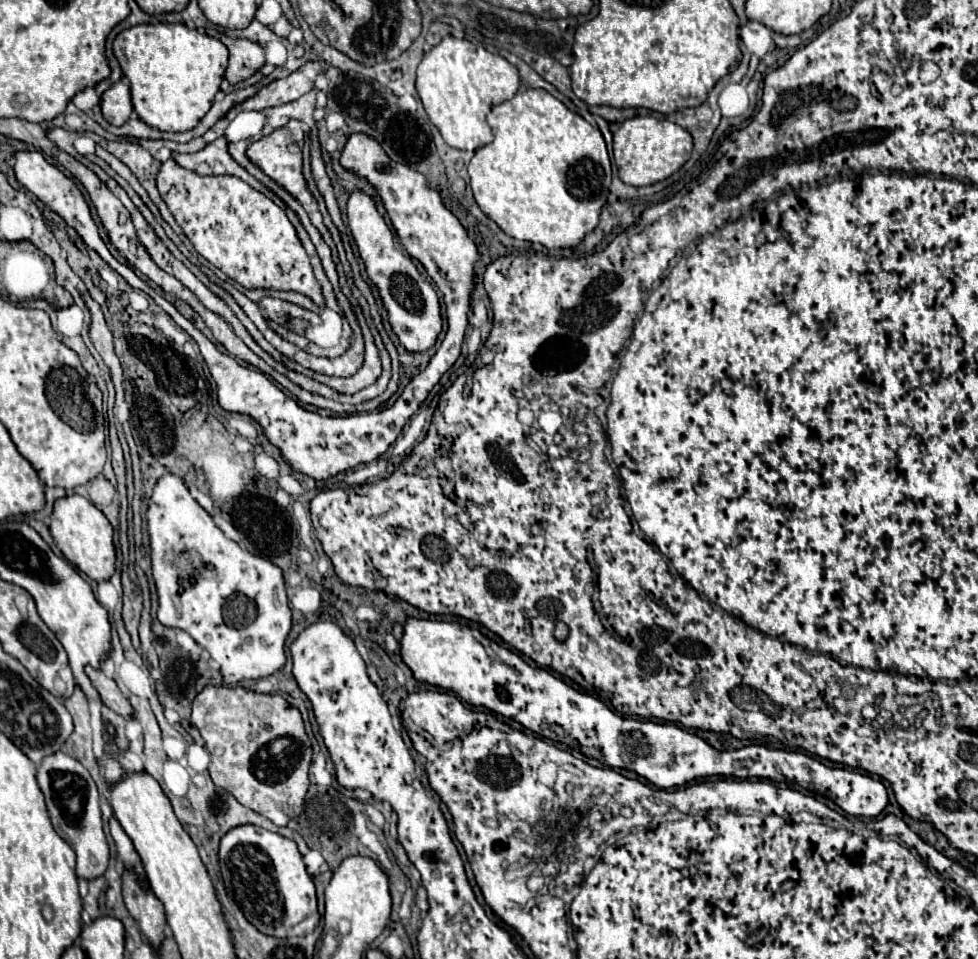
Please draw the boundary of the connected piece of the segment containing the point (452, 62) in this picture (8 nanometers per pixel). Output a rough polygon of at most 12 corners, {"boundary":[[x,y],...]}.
{"boundary":[[446,36],[416,90],[446,144],[494,140],[486,114],[520,88],[498,54]]}

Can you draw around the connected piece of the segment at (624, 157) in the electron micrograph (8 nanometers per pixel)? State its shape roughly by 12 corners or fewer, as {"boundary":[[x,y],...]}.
{"boundary":[[636,116],[614,134],[620,180],[666,180],[692,154],[690,132]]}

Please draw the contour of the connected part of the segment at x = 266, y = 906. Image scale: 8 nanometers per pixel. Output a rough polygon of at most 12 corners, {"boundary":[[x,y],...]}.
{"boundary":[[244,824],[220,840],[228,896],[262,934],[316,928],[294,840]]}

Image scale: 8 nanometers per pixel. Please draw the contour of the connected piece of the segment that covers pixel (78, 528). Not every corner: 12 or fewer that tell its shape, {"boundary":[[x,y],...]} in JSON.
{"boundary":[[78,494],[56,500],[50,532],[88,578],[114,576],[114,528]]}

